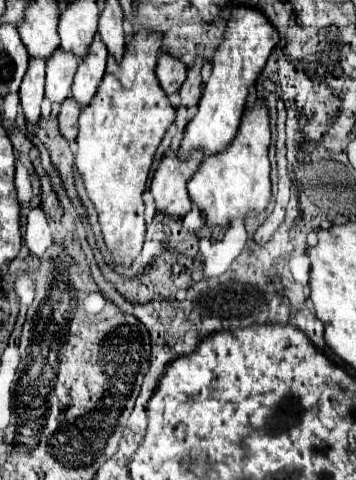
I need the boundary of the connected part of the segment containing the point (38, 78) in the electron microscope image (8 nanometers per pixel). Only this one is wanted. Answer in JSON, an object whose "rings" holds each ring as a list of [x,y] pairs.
{"rings":[[[31,59],[29,69],[19,87],[19,99],[21,99],[25,119],[33,125],[39,123],[39,109],[41,109],[41,101],[43,101],[43,83],[45,83],[45,61]]]}

